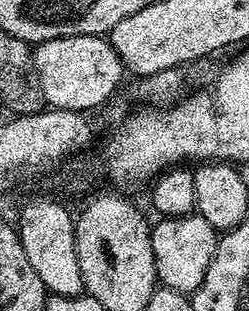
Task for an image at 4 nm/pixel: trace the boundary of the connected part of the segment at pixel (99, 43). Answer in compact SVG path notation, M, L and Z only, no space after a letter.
M87 34L86 36L66 36L65 38L55 38L54 40L46 40L45 42L39 43L32 51L32 69L34 71L34 77L36 84L40 88L40 97L51 109L54 110L82 110L85 112L95 111L95 106L100 106L116 89L120 86L120 81L126 78L126 71L122 60L118 56L118 52L114 52L111 41L107 37L99 34Z

